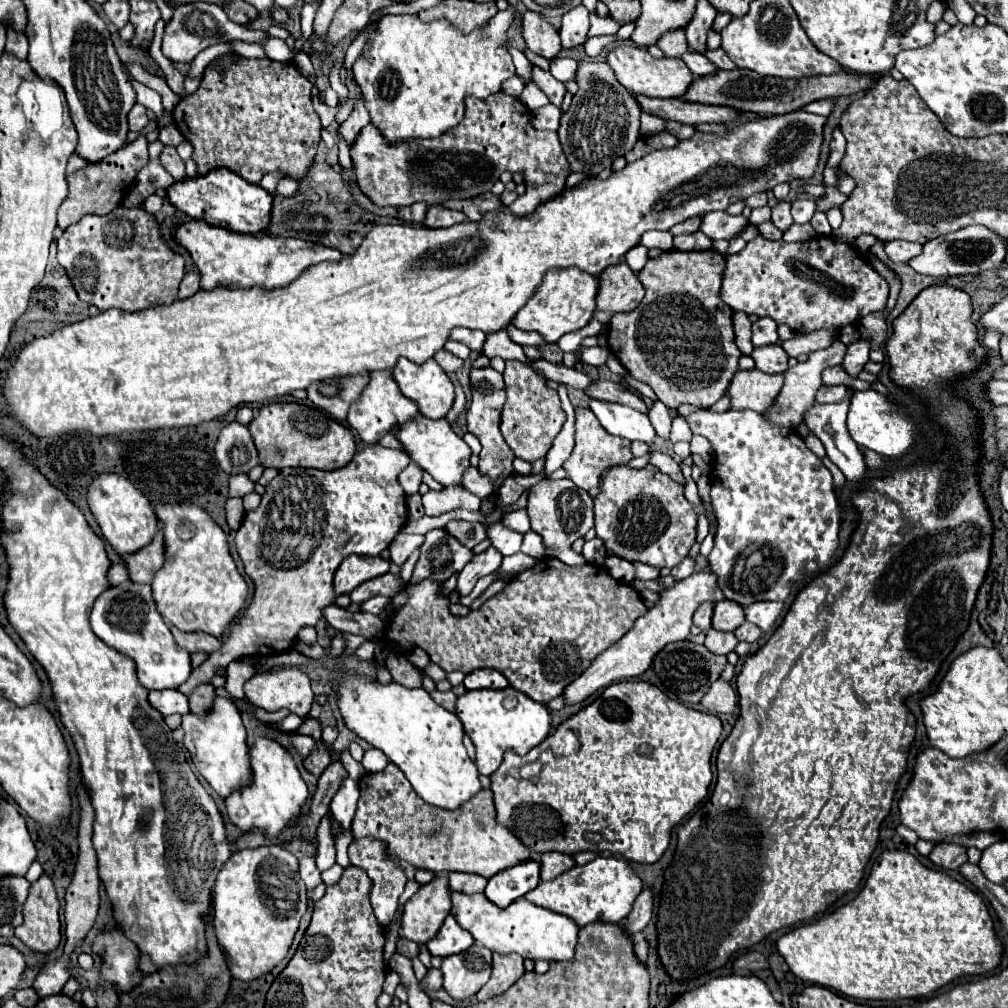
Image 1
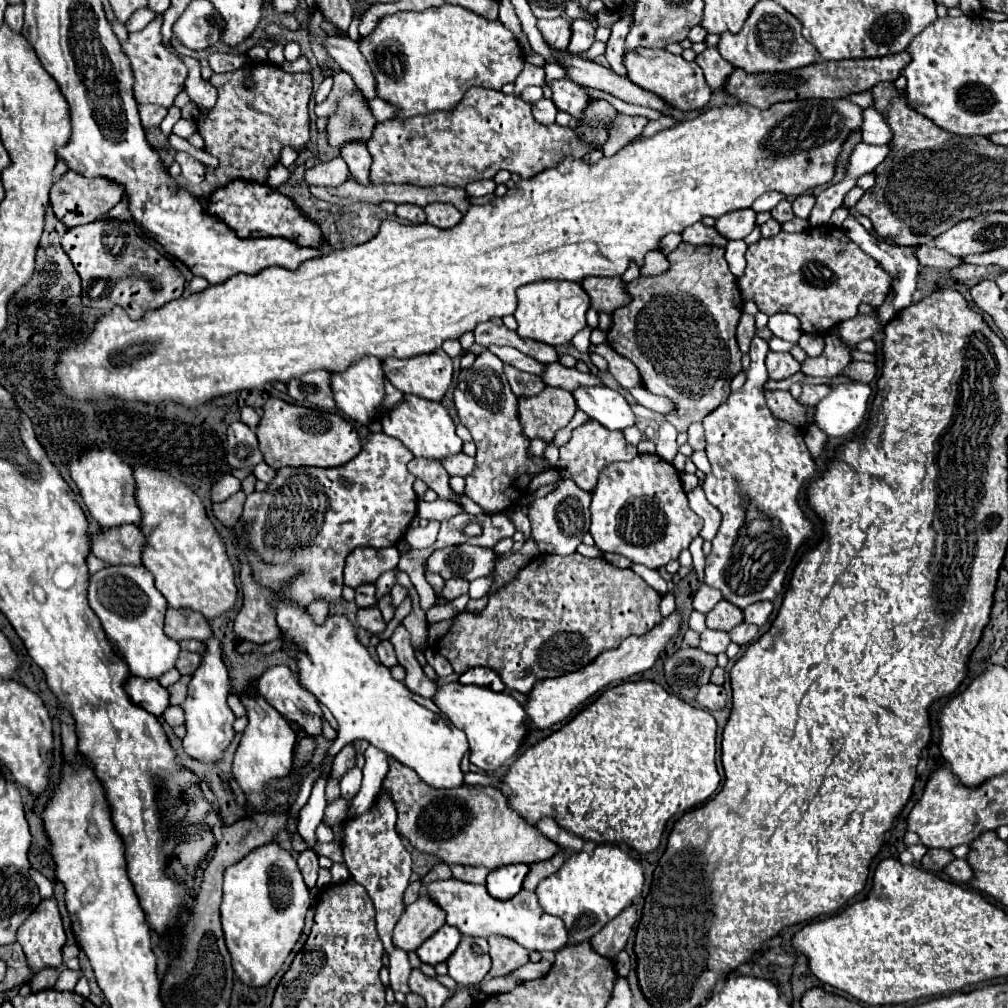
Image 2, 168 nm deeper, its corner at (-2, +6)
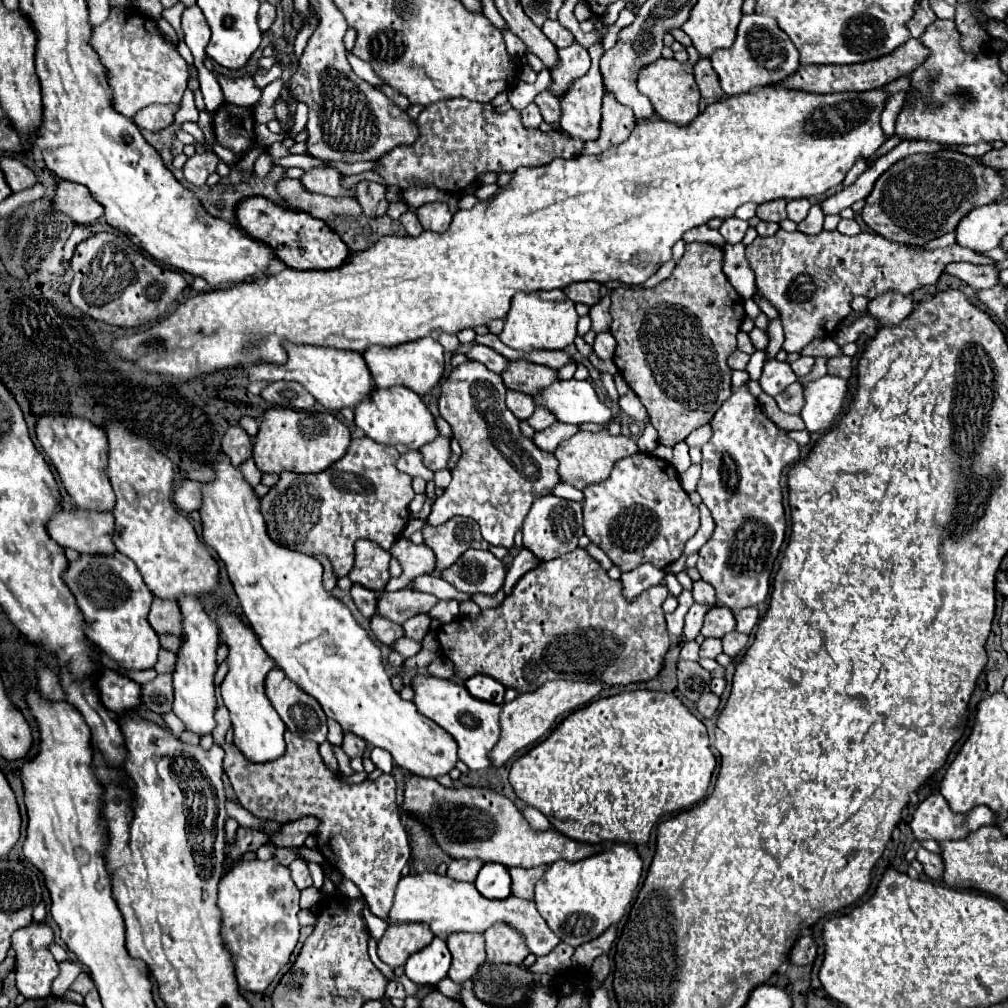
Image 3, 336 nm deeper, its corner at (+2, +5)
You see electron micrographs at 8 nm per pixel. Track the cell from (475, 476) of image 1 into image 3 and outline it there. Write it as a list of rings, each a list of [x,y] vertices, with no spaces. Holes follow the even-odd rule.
[[[435,437],[433,441],[429,441],[427,445],[423,445],[421,449],[421,455],[423,455],[423,463],[427,465],[427,469],[433,469],[433,471],[439,471],[439,469],[445,469],[447,467],[447,461],[449,461],[449,437]]]

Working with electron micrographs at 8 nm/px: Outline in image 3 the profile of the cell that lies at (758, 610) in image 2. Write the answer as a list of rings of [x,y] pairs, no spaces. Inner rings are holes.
[[[745,607],[745,609],[735,611],[735,621],[737,621],[737,627],[735,629],[739,633],[751,633],[753,627],[757,625],[757,621],[759,621],[757,607]]]

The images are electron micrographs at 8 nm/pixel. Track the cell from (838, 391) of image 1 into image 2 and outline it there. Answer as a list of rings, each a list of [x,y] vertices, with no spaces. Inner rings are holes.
[[[805,384],[799,402],[801,402],[801,404],[811,404],[811,406],[815,406],[815,404],[819,404],[829,392],[831,392],[829,384],[817,384],[817,386]]]

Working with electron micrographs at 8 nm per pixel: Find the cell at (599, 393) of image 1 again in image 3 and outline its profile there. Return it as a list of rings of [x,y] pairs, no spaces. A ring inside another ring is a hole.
[[[517,359],[517,361],[507,363],[505,371],[501,373],[501,379],[507,389],[531,395],[531,393],[537,393],[539,389],[555,383],[557,371],[535,365],[525,359]]]

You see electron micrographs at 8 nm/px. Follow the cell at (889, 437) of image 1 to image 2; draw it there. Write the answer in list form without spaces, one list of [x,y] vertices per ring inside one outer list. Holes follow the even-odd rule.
[[[861,382],[831,384],[829,396],[817,406],[815,424],[827,432],[827,436],[857,436],[867,414],[869,394],[871,388]]]

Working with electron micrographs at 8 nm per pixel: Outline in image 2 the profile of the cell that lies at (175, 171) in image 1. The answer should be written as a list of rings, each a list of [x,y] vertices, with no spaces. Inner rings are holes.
[[[177,152],[175,162],[181,166],[181,176],[187,184],[199,186],[203,182],[203,164],[195,158],[191,158],[187,152]]]

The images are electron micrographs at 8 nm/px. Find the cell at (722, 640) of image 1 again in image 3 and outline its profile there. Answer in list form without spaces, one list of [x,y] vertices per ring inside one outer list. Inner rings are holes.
[[[705,639],[705,641],[701,643],[701,649],[699,649],[699,655],[701,655],[701,657],[715,659],[719,653],[721,653],[721,641],[719,641],[719,639]]]

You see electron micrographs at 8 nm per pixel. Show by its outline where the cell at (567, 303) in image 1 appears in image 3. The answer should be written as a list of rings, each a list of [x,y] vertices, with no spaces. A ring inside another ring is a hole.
[[[561,289],[551,291],[539,291],[539,293],[517,293],[511,301],[511,309],[505,317],[505,327],[499,333],[499,339],[519,351],[535,351],[535,349],[565,349],[573,343],[577,335],[577,321],[579,315],[575,311],[575,303],[567,299],[567,295]]]

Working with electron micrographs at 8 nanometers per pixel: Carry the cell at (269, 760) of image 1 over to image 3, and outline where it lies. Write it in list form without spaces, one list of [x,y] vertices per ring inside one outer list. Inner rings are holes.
[[[219,605],[215,609],[217,625],[219,625],[219,639],[223,645],[229,647],[227,655],[227,675],[221,683],[221,697],[225,701],[225,707],[229,709],[233,731],[235,731],[235,745],[241,749],[241,753],[255,761],[273,761],[279,755],[285,753],[285,723],[275,713],[271,701],[265,695],[265,677],[275,667],[275,661],[267,657],[265,649],[259,645],[259,639],[255,637],[253,629],[249,629],[235,613],[229,609],[229,605]]]

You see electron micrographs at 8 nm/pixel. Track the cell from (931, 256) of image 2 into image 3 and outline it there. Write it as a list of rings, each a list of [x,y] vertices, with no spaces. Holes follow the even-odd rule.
[[[951,263],[951,265],[947,265],[945,271],[959,277],[961,281],[965,281],[975,291],[989,289],[989,287],[995,287],[999,283],[999,269],[997,269],[995,263],[989,263],[989,265]]]

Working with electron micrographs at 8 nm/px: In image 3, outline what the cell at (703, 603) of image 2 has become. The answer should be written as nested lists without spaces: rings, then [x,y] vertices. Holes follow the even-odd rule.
[[[697,581],[697,583],[693,583],[693,599],[695,599],[697,603],[713,605],[713,603],[715,603],[715,591],[711,589],[709,583]]]

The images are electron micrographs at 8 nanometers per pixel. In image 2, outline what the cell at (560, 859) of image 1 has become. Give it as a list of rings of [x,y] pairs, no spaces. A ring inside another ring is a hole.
[[[557,852],[557,854],[551,856],[549,860],[543,860],[543,862],[535,862],[535,864],[531,864],[531,866],[529,866],[531,872],[527,874],[527,880],[525,880],[523,888],[529,890],[529,892],[535,892],[537,884],[539,884],[543,878],[547,878],[549,874],[557,872],[557,870],[563,866],[563,862],[565,862],[565,854],[563,854],[563,852]]]

